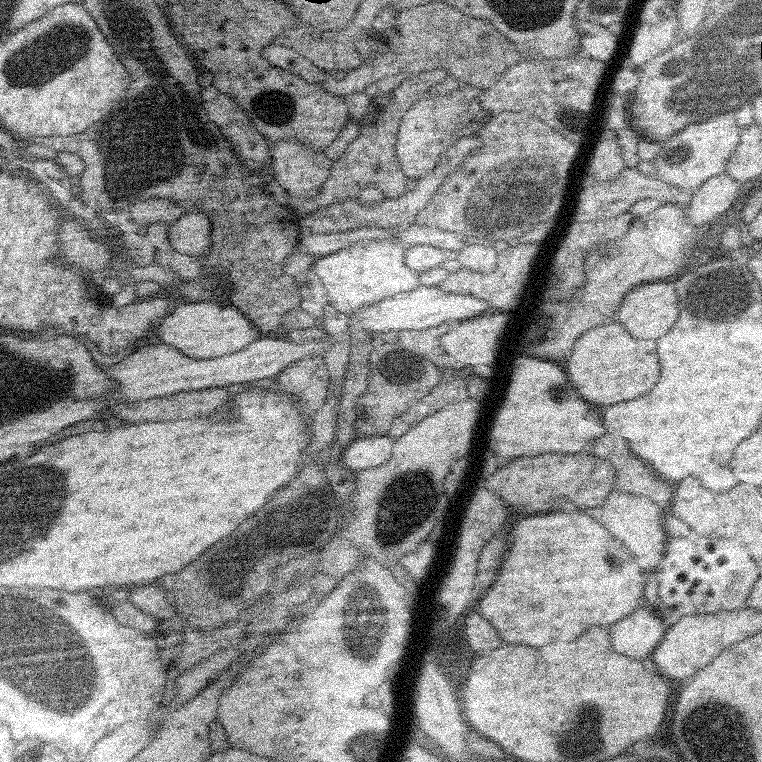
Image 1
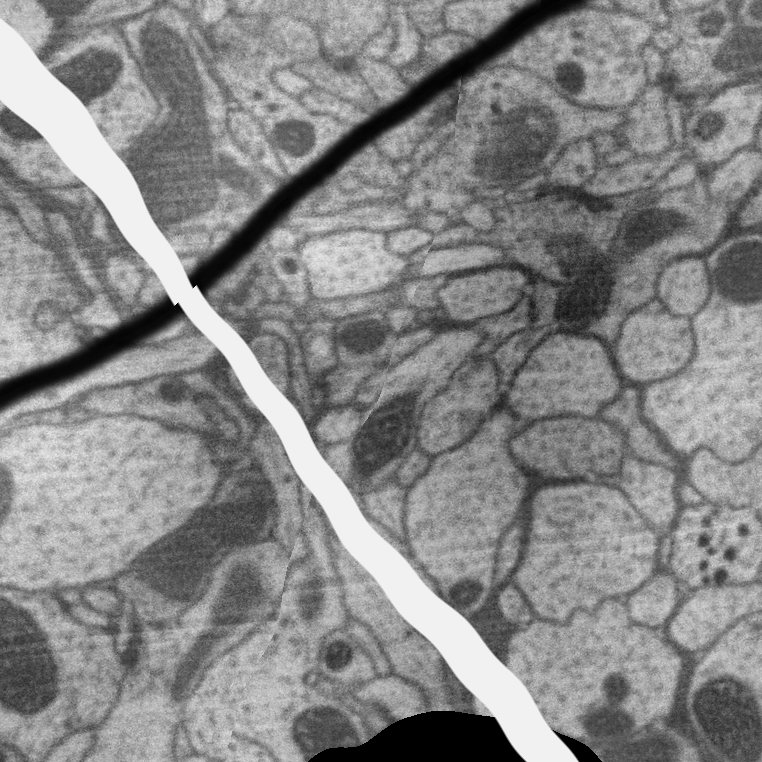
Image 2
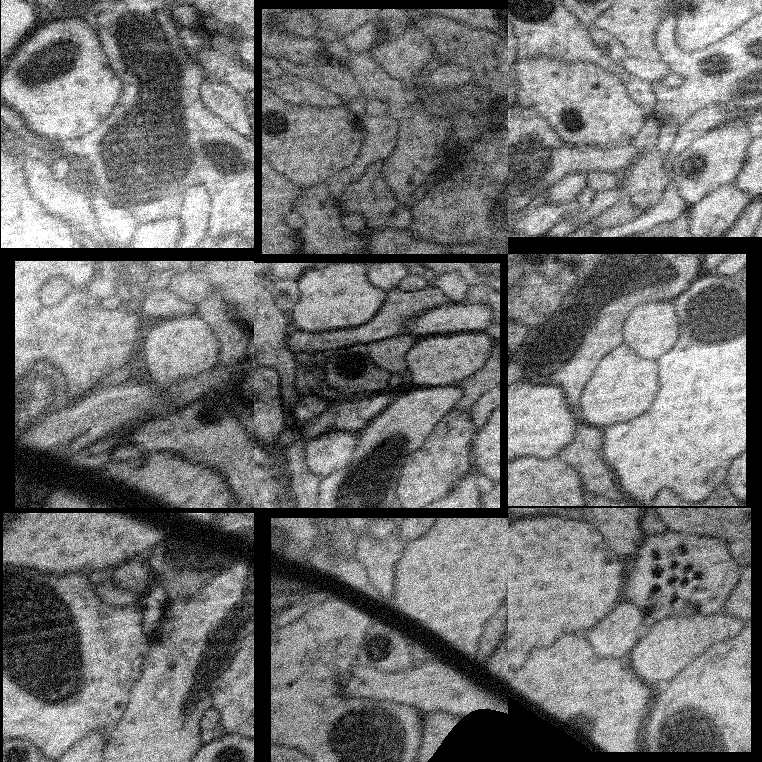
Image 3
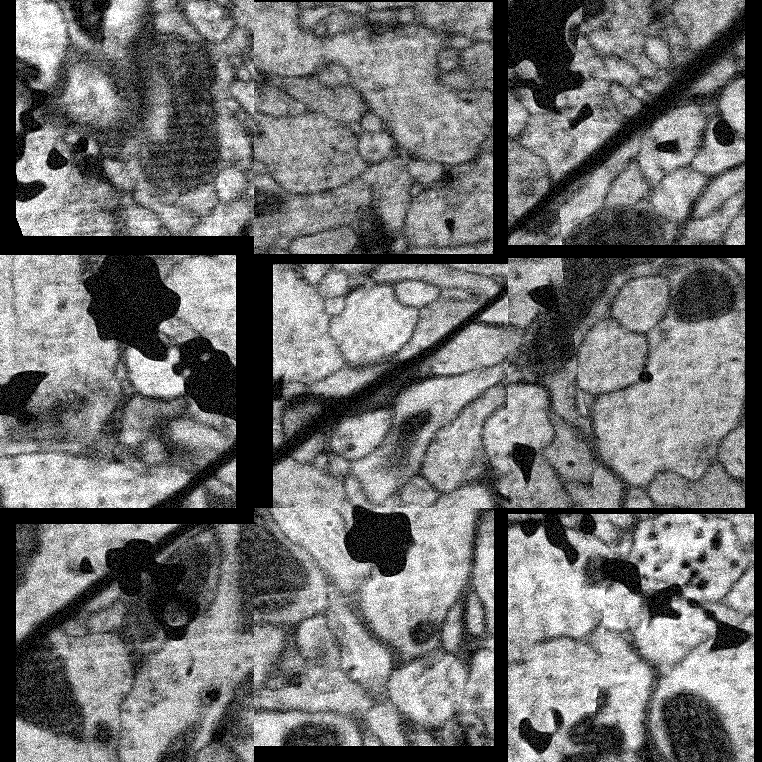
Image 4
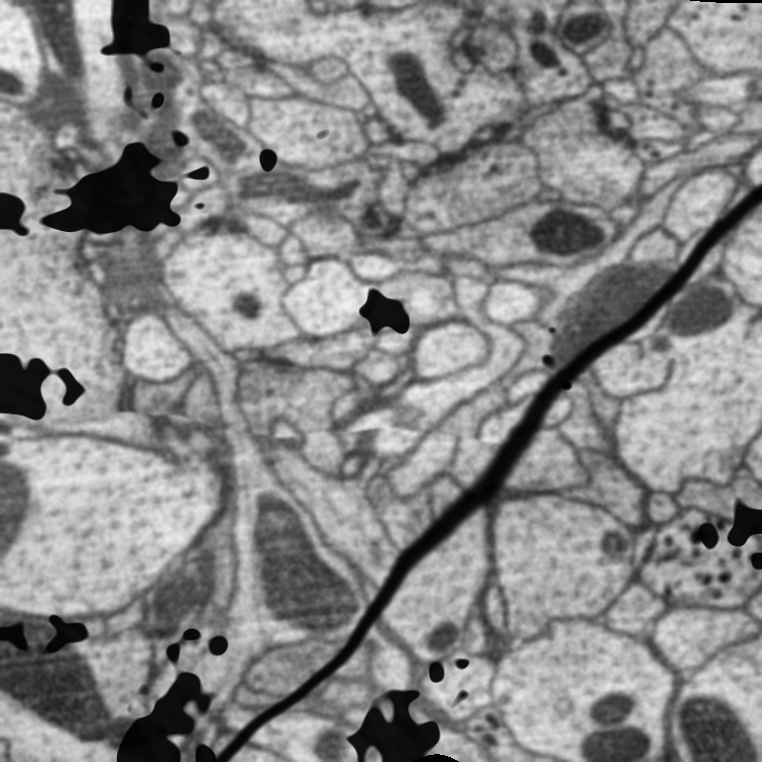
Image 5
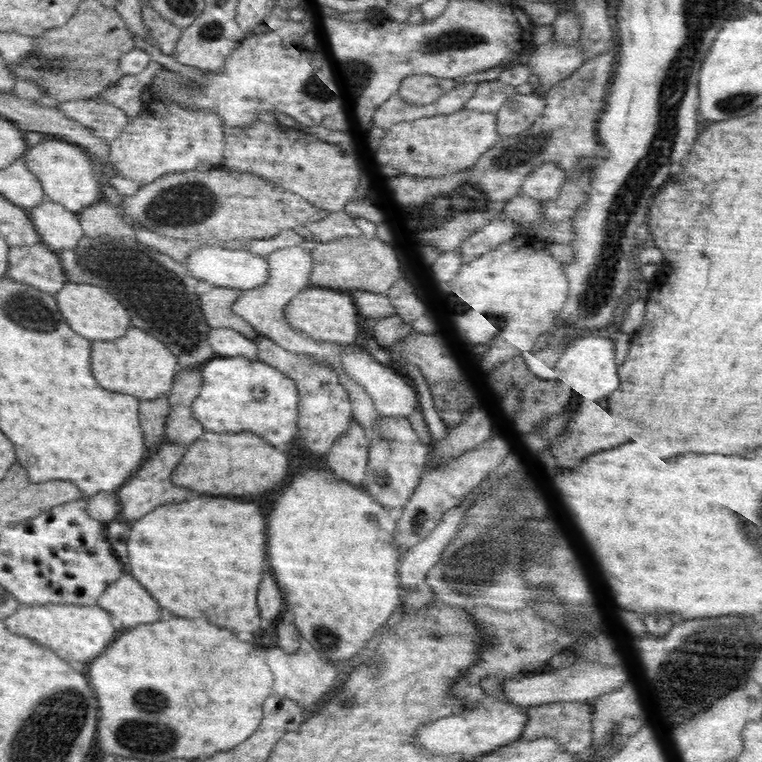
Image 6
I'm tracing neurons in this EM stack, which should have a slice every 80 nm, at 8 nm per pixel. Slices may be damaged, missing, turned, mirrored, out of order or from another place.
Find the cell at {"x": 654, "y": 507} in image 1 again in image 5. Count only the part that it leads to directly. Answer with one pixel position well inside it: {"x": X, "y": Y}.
{"x": 617, "y": 490}

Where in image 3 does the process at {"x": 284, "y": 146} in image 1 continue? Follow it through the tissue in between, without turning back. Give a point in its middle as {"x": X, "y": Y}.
{"x": 324, "y": 234}

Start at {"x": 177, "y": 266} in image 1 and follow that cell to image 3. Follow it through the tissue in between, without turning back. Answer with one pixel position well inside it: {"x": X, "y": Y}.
{"x": 160, "y": 238}

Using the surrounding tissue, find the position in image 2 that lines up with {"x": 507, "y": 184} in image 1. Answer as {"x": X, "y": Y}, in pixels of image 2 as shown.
{"x": 501, "y": 137}

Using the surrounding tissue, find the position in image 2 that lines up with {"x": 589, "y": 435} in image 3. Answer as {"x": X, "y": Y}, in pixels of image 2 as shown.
{"x": 624, "y": 393}

